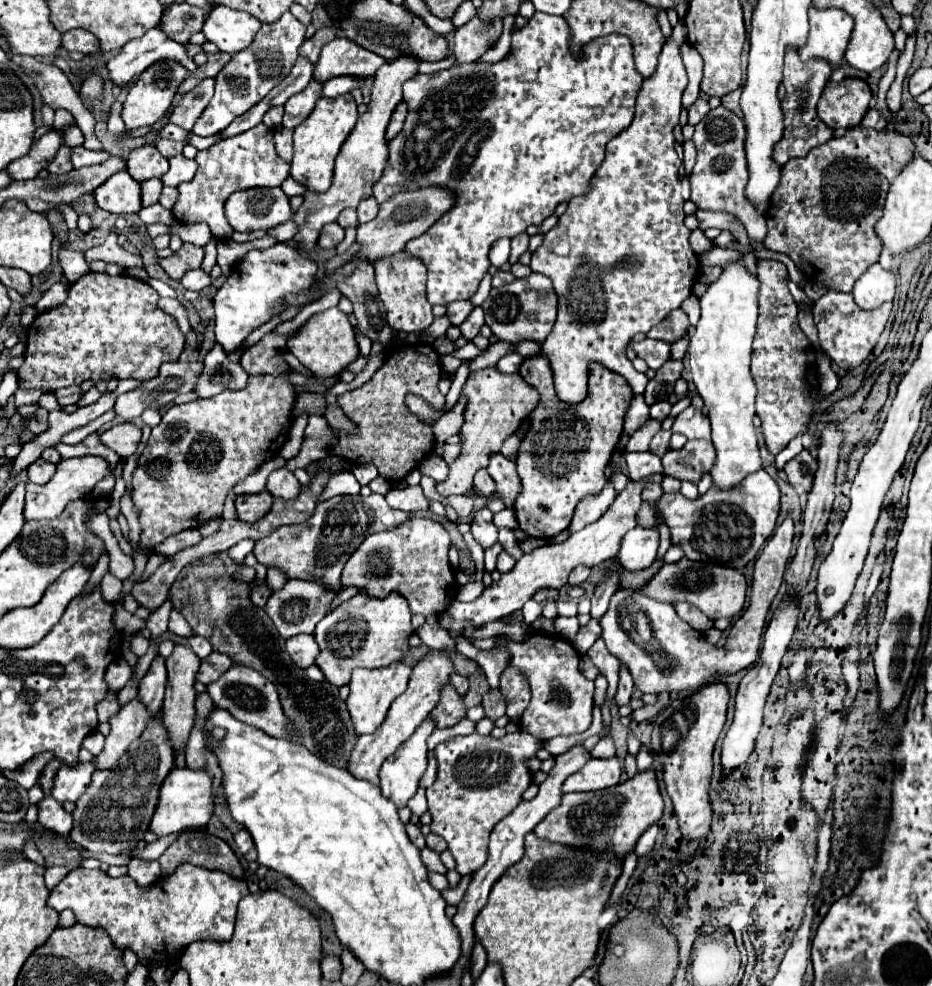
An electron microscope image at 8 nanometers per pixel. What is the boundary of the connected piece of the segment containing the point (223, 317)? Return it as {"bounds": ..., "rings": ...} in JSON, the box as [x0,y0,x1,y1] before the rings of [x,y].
{"bounds":[213,243,315,353],"rings":[[[277,243],[265,251],[249,251],[239,263],[237,271],[229,275],[213,299],[215,339],[227,353],[237,349],[253,329],[267,323],[267,311],[271,311],[271,303],[279,303],[279,299],[291,291],[303,291],[303,287],[311,287],[315,271],[315,261],[303,257],[287,243]]]}

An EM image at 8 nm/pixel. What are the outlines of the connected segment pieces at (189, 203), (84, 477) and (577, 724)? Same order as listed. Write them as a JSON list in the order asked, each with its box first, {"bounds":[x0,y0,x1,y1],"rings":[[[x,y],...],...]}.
[{"bounds":[173,123,289,239],"rings":[[[259,123],[235,137],[221,139],[209,149],[199,151],[195,161],[199,165],[195,177],[187,183],[179,183],[177,187],[179,197],[173,207],[173,215],[179,223],[207,223],[211,233],[219,239],[233,235],[233,227],[227,223],[223,213],[223,205],[231,193],[251,187],[277,187],[289,177],[289,163],[277,155],[273,129],[269,129],[265,123]]]},{"bounds":[23,455,109,523],"rings":[[[85,455],[85,457],[73,457],[73,459],[61,459],[57,463],[57,473],[53,475],[53,479],[45,485],[33,485],[27,483],[27,497],[25,497],[25,509],[23,509],[23,517],[25,523],[29,521],[41,521],[41,519],[55,519],[67,503],[77,501],[79,497],[83,499],[85,495],[89,495],[93,491],[93,487],[97,485],[97,481],[109,471],[109,465],[103,457],[93,457],[93,455]]]},{"bounds":[495,633,593,741],"rings":[[[531,633],[527,639],[515,641],[507,635],[495,635],[495,649],[505,641],[507,651],[511,653],[509,667],[517,667],[523,671],[525,679],[531,685],[531,703],[521,717],[521,729],[535,735],[541,741],[553,739],[557,735],[575,735],[583,733],[591,725],[591,709],[593,709],[593,681],[583,677],[579,671],[581,655],[575,647],[565,639],[565,647],[557,647],[561,641],[557,635]]]}]

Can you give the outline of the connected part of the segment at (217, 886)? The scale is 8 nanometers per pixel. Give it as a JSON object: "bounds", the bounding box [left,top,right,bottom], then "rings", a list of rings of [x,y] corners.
{"bounds":[47,863,249,967],"rings":[[[191,863],[179,865],[171,875],[163,875],[161,879],[157,879],[155,883],[151,883],[147,887],[141,887],[129,875],[109,877],[101,869],[89,871],[89,869],[77,867],[63,881],[59,881],[55,885],[47,903],[55,911],[71,909],[77,917],[77,923],[81,923],[81,925],[87,925],[93,929],[103,929],[111,937],[111,941],[117,949],[121,949],[121,951],[131,949],[137,955],[137,959],[147,961],[149,965],[161,963],[161,965],[169,967],[171,963],[179,963],[185,947],[191,945],[193,941],[217,941],[217,943],[229,941],[233,935],[237,903],[245,895],[249,895],[247,881],[235,879],[223,871],[211,871],[205,867],[191,865]]]}

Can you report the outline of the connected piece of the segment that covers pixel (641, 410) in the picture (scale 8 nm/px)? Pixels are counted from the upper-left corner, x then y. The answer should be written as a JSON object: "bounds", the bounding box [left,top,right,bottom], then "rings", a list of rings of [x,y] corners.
{"bounds":[625,395,649,433],"rings":[[[635,395],[631,401],[631,407],[627,411],[627,419],[625,419],[625,433],[633,433],[635,429],[639,429],[643,425],[643,421],[649,417],[649,407],[643,399],[643,395]]]}

